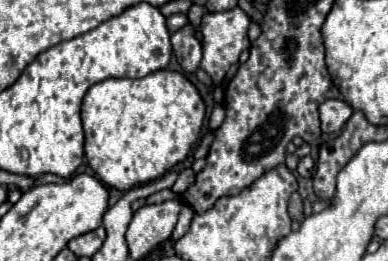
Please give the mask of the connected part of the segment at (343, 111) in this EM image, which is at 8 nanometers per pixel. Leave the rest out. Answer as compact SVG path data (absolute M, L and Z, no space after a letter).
M327 100L319 106L319 114L321 114L321 130L325 134L333 134L339 132L343 124L351 118L353 108L343 100Z

